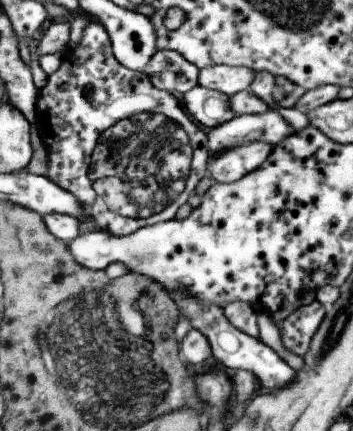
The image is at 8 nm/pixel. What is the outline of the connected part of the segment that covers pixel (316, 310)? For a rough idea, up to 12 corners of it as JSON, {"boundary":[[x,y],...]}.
{"boundary":[[317,300],[280,326],[290,352],[303,357],[324,320]]}

